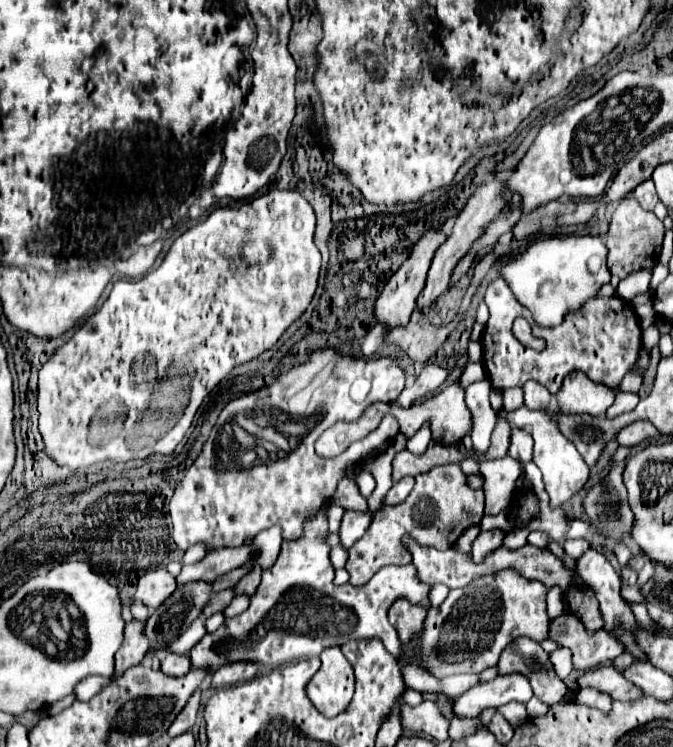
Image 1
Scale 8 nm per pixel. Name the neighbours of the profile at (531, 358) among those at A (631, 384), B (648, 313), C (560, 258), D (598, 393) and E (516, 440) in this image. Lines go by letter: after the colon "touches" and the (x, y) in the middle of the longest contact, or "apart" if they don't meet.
A: touches (621, 379)
B: touches (638, 319)
C: touches (565, 317)
D: touches (588, 377)
E: apart

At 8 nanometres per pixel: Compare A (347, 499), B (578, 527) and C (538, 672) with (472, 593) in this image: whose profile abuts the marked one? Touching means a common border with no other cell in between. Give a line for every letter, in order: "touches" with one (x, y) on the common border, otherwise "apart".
A: apart
B: apart
C: touches (513, 641)

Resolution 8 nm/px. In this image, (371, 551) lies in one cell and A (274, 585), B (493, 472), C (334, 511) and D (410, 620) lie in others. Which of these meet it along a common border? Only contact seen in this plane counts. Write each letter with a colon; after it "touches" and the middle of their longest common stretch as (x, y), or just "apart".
A: touches (377, 571)
B: touches (484, 501)
C: apart
D: apart

